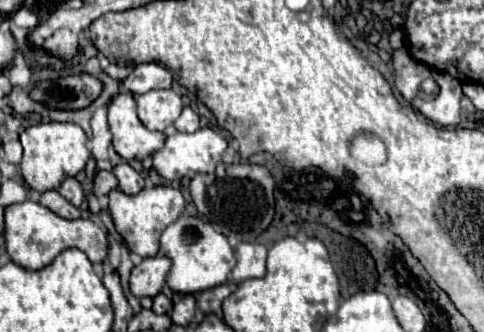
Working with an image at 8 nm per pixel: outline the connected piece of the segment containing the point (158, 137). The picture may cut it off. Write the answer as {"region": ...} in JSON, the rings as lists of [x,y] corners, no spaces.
{"region":[[[119,93],[109,105],[109,129],[113,135],[113,147],[123,159],[143,159],[153,151],[159,151],[165,143],[165,135],[149,131],[139,121],[135,111],[135,99],[131,93]]]}

